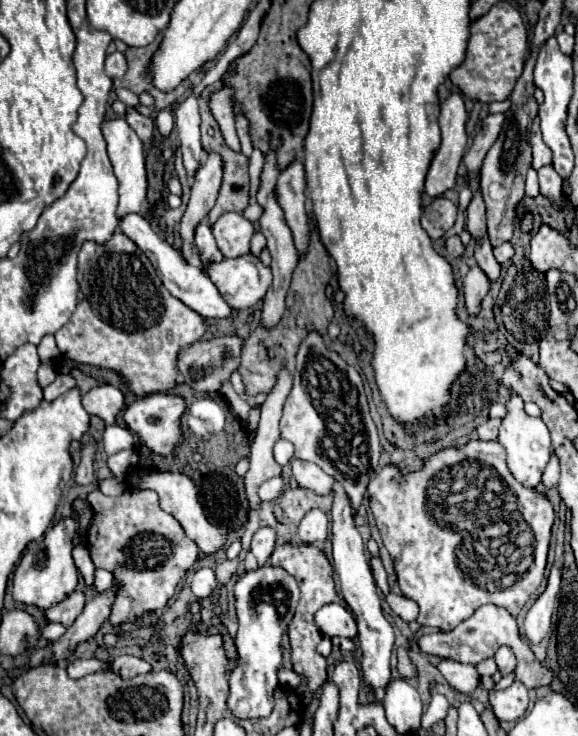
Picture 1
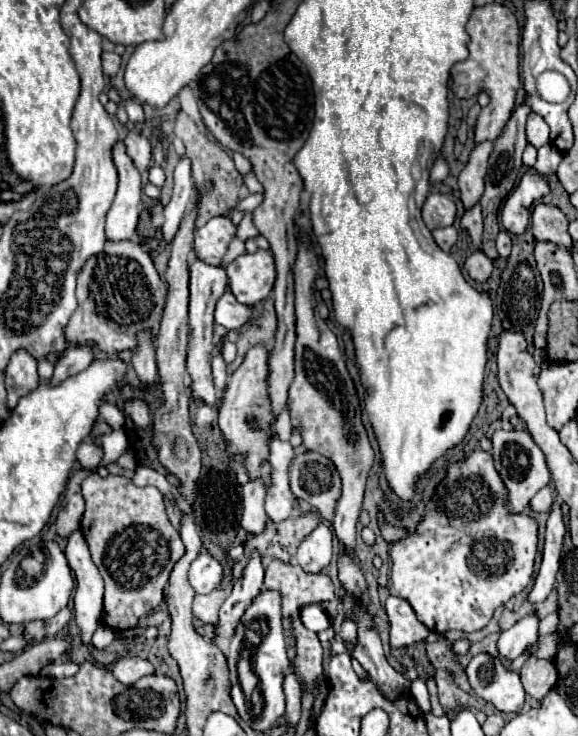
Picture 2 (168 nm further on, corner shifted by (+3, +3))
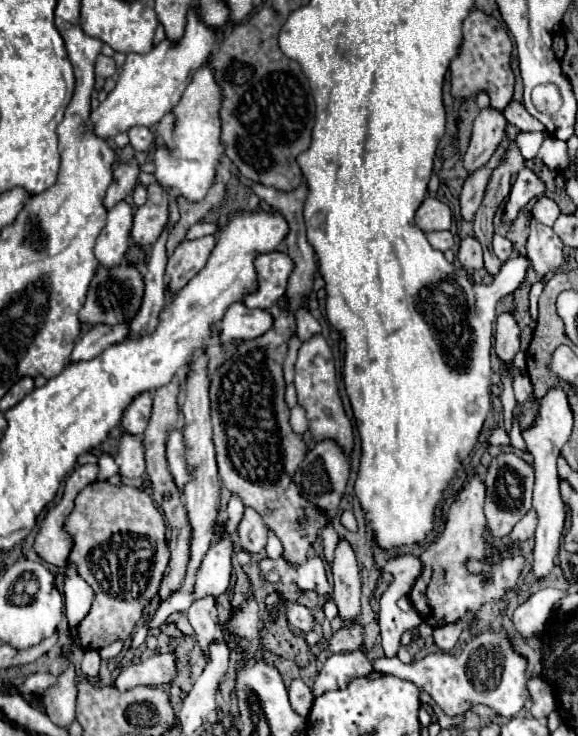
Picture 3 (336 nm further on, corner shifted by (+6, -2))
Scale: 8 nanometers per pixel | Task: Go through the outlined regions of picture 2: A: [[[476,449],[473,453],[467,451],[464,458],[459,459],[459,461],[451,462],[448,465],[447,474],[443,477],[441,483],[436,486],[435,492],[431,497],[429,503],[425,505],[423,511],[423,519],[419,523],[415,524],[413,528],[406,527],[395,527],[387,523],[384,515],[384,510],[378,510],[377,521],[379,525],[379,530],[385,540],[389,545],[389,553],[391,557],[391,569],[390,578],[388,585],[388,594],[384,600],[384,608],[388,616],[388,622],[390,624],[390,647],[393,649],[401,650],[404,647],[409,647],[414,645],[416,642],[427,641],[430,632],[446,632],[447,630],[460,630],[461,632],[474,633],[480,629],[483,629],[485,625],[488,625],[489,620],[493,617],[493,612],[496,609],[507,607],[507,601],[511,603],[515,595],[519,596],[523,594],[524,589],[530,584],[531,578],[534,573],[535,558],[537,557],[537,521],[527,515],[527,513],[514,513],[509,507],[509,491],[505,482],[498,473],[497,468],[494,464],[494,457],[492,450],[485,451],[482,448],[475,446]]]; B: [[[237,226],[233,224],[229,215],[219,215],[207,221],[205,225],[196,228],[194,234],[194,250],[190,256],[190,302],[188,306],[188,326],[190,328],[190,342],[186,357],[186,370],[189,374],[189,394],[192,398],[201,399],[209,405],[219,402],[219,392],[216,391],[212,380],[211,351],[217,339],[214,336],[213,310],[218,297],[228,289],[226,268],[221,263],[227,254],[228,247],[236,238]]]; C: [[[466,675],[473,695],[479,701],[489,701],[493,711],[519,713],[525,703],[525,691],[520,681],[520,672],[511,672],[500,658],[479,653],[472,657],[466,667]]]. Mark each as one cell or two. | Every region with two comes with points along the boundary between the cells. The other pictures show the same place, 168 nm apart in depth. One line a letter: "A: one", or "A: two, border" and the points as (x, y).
A: two, border (388, 594), (402, 597), (412, 608), (414, 614), (431, 630)
B: two, border (193, 253), (196, 253), (210, 264), (220, 265)
C: one

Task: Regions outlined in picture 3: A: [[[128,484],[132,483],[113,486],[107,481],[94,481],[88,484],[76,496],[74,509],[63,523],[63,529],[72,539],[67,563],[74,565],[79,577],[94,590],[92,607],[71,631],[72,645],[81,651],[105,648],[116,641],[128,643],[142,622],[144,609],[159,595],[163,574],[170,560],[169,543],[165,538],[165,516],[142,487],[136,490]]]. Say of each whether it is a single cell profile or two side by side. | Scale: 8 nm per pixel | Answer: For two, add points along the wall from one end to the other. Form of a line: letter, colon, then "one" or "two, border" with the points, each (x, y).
A: one

